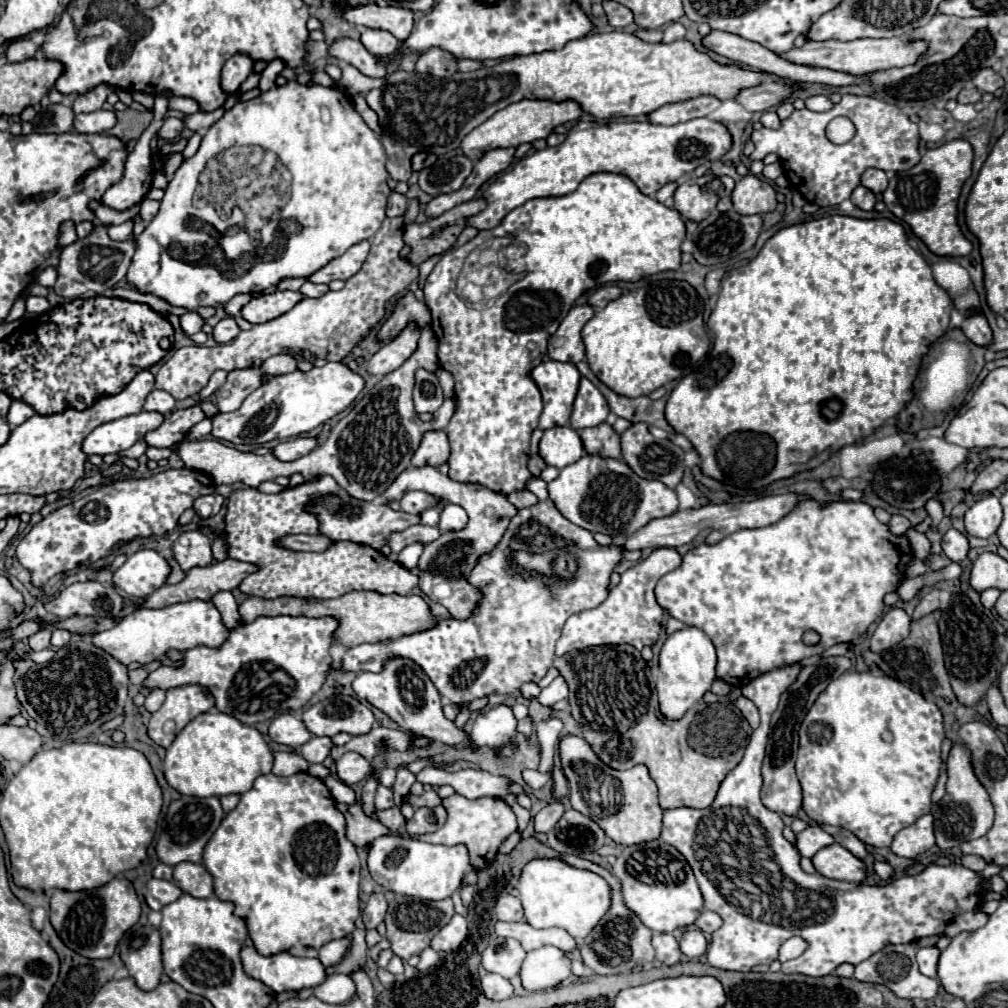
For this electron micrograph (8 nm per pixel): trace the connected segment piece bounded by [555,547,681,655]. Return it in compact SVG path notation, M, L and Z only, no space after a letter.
M659 547L647 559L639 561L625 573L621 573L619 585L615 585L605 599L603 605L591 611L583 611L581 615L571 615L563 627L563 635L557 643L557 655L565 655L573 649L585 649L593 645L633 645L635 649L651 647L661 633L661 617L663 609L657 605L653 587L655 583L669 571L681 565L681 555L675 549Z

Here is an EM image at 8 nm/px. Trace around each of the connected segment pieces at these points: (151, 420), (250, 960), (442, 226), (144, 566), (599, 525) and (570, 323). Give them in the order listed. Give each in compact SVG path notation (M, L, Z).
M147 411L103 423L93 433L87 435L87 439L83 441L83 451L87 455L95 453L101 457L121 453L131 445L135 445L139 439L143 439L145 433L157 429L161 423L163 423L161 413L147 413Z
M249 945L241 949L241 961L249 977L265 983L275 993L309 989L325 979L325 967L317 959L293 957L289 953L263 957Z
M483 197L465 201L439 217L431 217L425 223L411 223L405 227L405 245L411 249L403 259L411 265L421 265L433 255L443 255L455 243L461 231L467 227L467 219L481 213L487 207Z
M141 549L113 573L113 581L129 597L143 599L165 585L169 573L171 567L163 555L153 549Z
M583 455L579 461L563 467L559 477L547 483L547 491L559 513L563 513L571 523L609 537L621 535L627 539L631 533L637 533L647 525L647 521L671 517L671 513L677 513L679 509L679 499L673 489L665 487L661 481L641 479L625 461L605 459L599 455Z
M587 303L575 305L561 321L557 333L551 335L549 339L549 359L573 365L585 361L585 345L581 339L581 329L593 315L595 309L591 309L591 305Z

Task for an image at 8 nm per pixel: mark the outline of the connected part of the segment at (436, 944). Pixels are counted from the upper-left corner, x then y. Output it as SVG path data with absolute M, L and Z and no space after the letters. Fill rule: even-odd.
M455 915L431 941L431 947L435 951L455 951L463 945L463 941L469 935L469 927L467 927L467 919L461 915Z

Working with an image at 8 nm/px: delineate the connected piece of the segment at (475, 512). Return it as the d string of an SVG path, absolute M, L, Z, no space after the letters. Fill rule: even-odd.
M429 465L419 467L419 469L417 467L405 469L393 481L393 485L383 493L383 499L389 501L389 503L401 501L401 497L407 491L415 491L415 489L443 497L449 503L461 505L469 513L469 523L467 523L465 529L461 529L459 533L453 533L453 535L441 535L437 541L429 543L423 549L423 555L419 559L419 589L431 601L445 605L453 617L465 619L465 617L471 615L473 607L477 605L477 601L481 597L479 591L465 581L465 577L473 569L477 557L483 555L483 553L489 553L499 543L501 535L505 533L505 529L509 525L509 519L517 513L517 509L501 493L495 493L495 491L491 491L485 485L479 485L479 483L451 481L447 475L441 475L439 469L429 467Z

